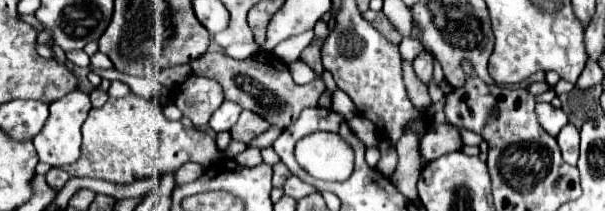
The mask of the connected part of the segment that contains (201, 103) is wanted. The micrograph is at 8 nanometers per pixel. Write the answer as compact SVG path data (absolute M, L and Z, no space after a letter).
M189 75L185 83L179 85L175 105L181 109L183 117L189 117L197 129L207 129L213 111L223 103L221 85L213 79Z

